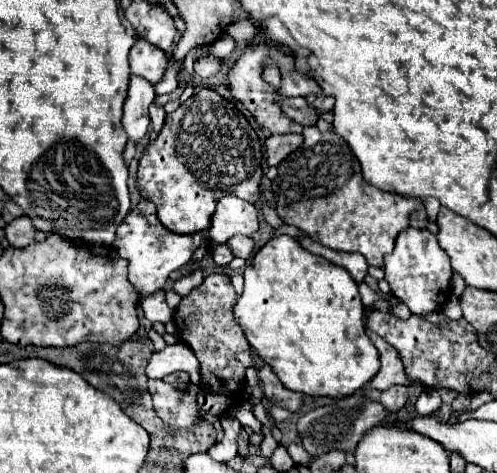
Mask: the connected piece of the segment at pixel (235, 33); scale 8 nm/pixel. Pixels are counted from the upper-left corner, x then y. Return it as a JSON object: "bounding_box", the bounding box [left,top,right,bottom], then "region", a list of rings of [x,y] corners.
{"bounding_box":[226,19,256,49],"region":[[[244,19],[244,21],[238,21],[238,23],[228,25],[228,27],[226,27],[226,33],[228,33],[230,37],[234,37],[238,49],[242,49],[242,47],[246,47],[246,45],[250,43],[250,39],[256,35],[256,29],[254,29],[254,25],[252,25],[248,19]]]}

